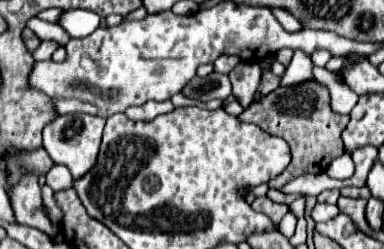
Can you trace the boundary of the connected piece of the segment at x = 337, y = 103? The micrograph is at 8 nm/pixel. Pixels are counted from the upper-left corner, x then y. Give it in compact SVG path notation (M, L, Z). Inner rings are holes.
M314 66L314 78L322 84L328 86L330 90L330 106L334 112L340 114L348 114L358 102L359 96L346 86L346 82L342 82L340 76L336 76L334 72L328 72L326 68L316 68Z

